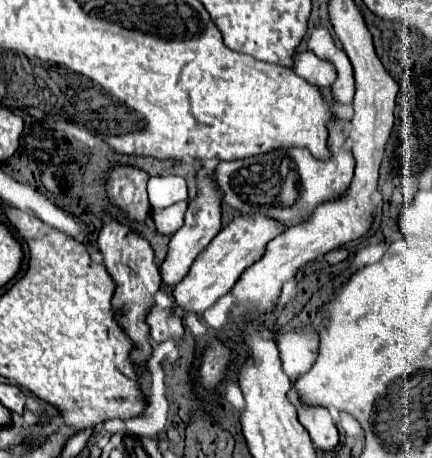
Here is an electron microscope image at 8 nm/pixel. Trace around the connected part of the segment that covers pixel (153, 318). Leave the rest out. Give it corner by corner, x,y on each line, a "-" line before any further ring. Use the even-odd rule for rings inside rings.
152,309
148,315
148,325
152,325
150,335
156,343
168,341
168,339
178,339
184,335
182,327
182,317
168,317
168,309

